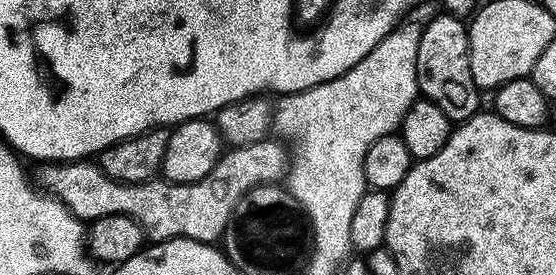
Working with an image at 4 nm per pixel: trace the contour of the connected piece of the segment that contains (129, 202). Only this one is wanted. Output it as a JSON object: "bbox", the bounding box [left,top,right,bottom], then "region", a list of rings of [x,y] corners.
{"bbox":[35,139,290,243],"region":[[[265,139],[221,152],[214,171],[194,183],[174,183],[163,179],[133,185],[118,183],[103,173],[99,164],[88,159],[41,164],[35,180],[43,192],[55,197],[85,223],[106,215],[126,215],[142,226],[145,238],[152,243],[179,237],[216,243],[227,233],[232,212],[250,190],[279,182],[287,174],[290,153],[279,140],[276,141]]]}

